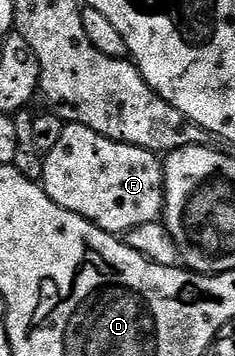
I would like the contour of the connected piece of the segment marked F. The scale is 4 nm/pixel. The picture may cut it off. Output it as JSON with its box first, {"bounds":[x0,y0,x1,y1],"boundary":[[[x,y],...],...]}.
{"bounds":[43,123,164,237],"boundary":[[[65,123],[58,145],[43,160],[45,193],[62,209],[78,213],[106,233],[120,237],[138,225],[157,222],[164,214],[164,165],[157,152],[107,139],[81,123]]]}

